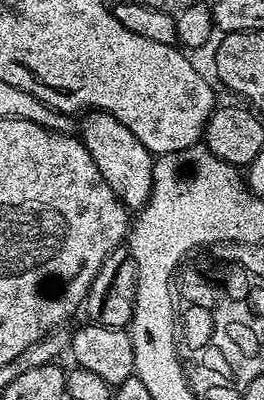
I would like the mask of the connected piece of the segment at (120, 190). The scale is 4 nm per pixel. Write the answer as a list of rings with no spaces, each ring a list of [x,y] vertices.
[[[91,110],[83,114],[82,132],[80,138],[84,149],[96,161],[96,169],[100,169],[100,177],[108,181],[112,193],[116,193],[118,200],[128,209],[140,209],[150,200],[152,193],[152,173],[154,172],[155,156],[132,133],[132,129],[125,127],[116,117],[103,111]]]

